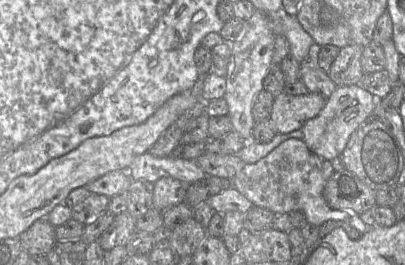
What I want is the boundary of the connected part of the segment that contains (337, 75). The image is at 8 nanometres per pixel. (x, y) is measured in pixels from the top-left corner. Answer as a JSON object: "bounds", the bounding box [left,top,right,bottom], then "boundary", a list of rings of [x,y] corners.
{"bounds":[328,45,364,87],"boundary":[[[350,45],[339,50],[338,56],[328,72],[337,87],[360,84],[364,75],[361,67],[364,48],[361,45]]]}

